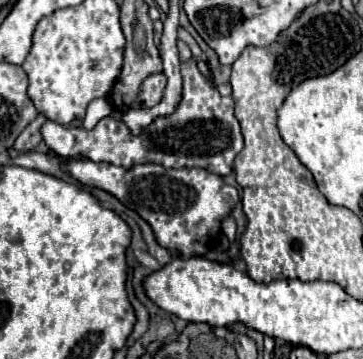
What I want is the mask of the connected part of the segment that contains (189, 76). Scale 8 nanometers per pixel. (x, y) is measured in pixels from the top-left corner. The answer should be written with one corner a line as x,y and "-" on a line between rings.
195,59
181,63
181,77
183,77
183,89
177,109
171,115
155,119
139,135
131,135
131,131
127,131
127,125
123,121
115,121
113,117
103,117
91,131
47,121
41,127
45,145
63,159
77,159
85,155
91,161
105,161
121,167
133,167
139,163
157,163
175,169
199,167
219,177
231,175
233,159
243,149
243,135
239,129
239,121
233,115
233,99
219,95
213,75
205,77
197,69

